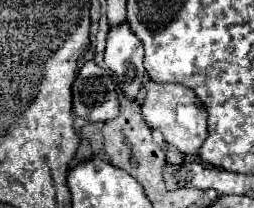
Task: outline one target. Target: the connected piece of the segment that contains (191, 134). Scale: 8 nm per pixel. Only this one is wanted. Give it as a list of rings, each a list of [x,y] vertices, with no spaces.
[[[149,80],[145,88],[147,88],[147,96],[141,108],[147,126],[157,128],[169,146],[177,148],[187,156],[197,156],[199,148],[207,138],[207,112],[201,108],[203,104],[199,96],[181,84],[159,84]]]

